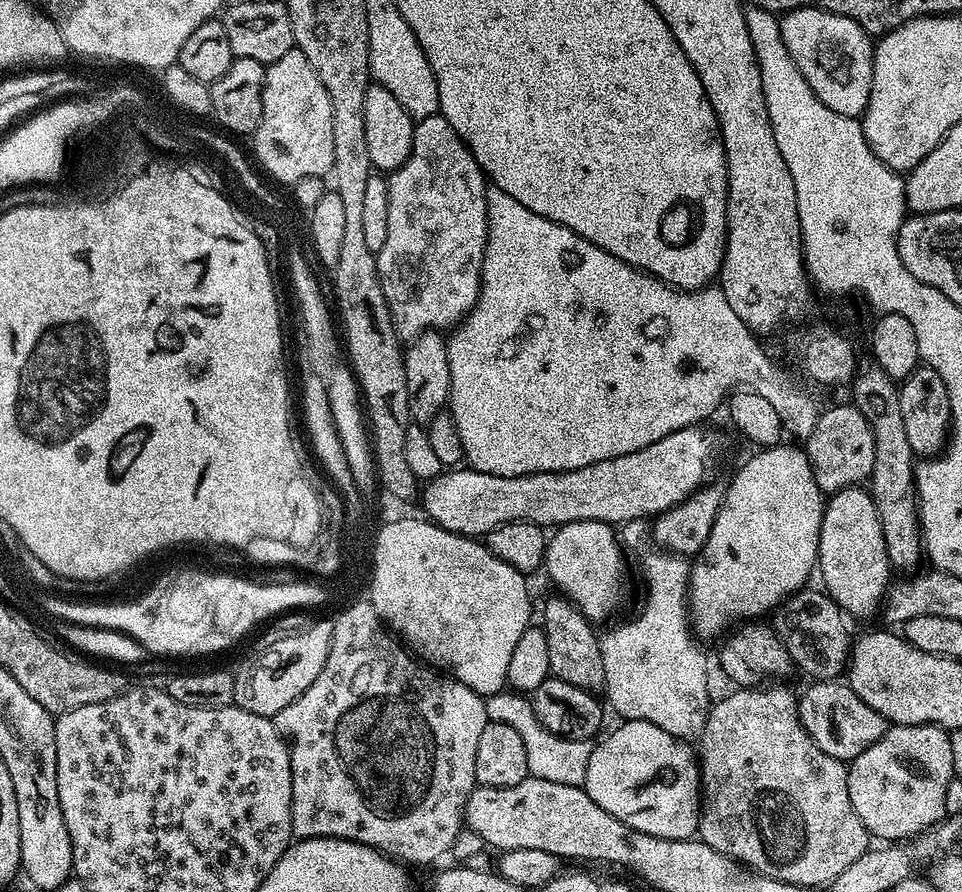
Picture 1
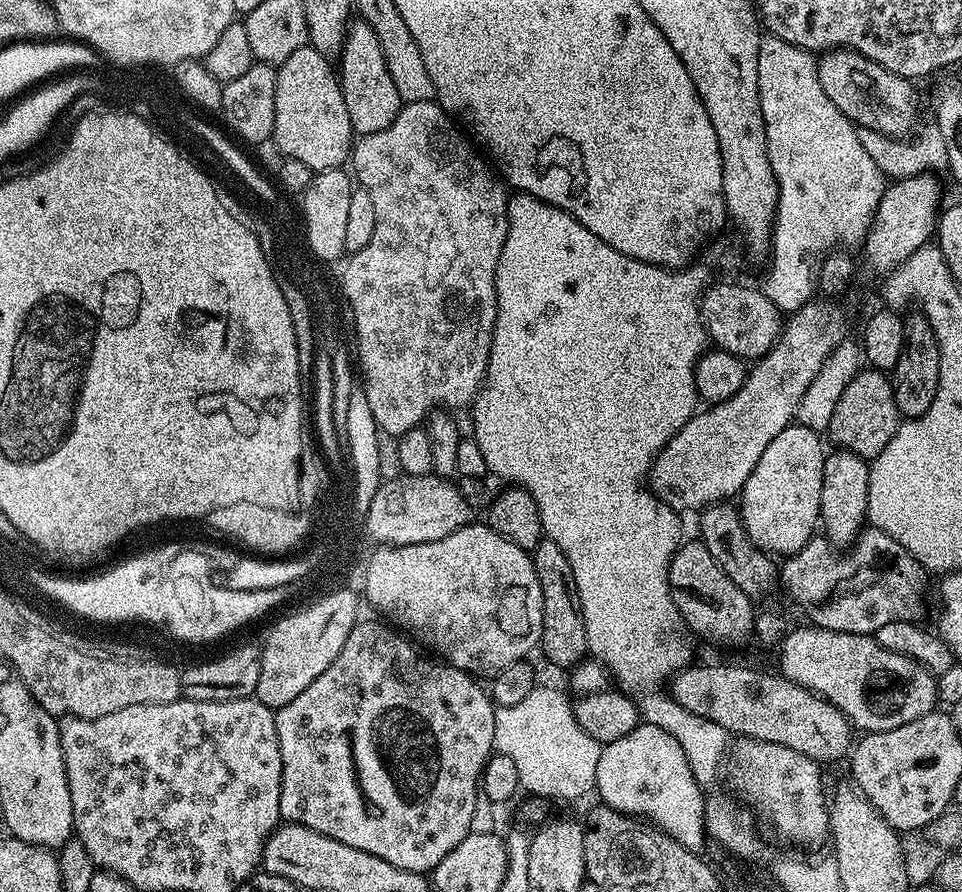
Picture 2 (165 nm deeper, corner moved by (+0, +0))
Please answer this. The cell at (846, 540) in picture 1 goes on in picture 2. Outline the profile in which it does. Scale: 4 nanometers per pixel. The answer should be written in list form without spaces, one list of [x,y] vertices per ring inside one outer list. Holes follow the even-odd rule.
[[[832,450],[824,457],[822,498],[820,499],[822,532],[837,546],[851,545],[868,520],[869,467],[869,461],[865,457],[853,452]]]

